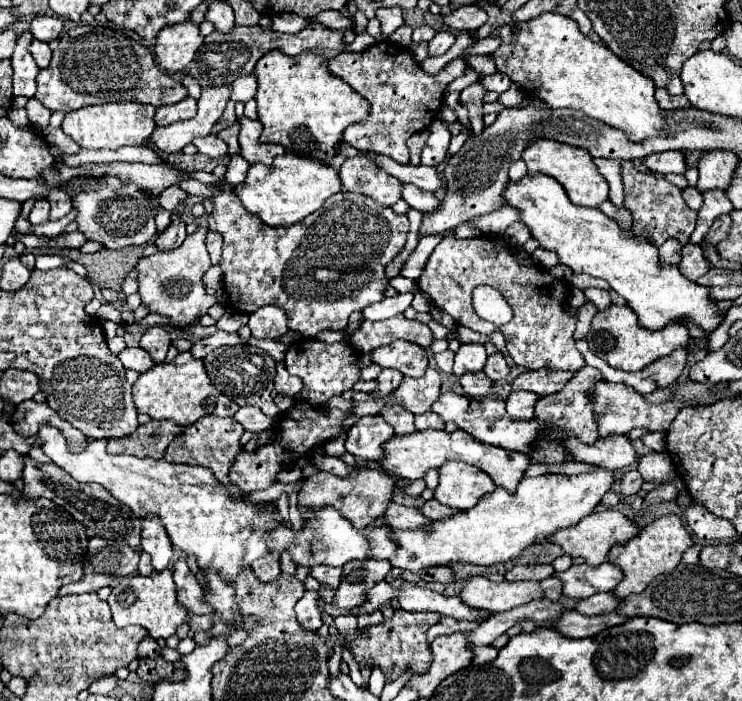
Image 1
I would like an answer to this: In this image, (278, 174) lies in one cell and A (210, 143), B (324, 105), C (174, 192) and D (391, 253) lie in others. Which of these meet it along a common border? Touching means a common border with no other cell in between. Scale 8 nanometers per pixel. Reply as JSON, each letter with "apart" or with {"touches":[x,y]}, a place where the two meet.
{"A":"apart","B":{"touches":[310,159]},"C":"apart","D":{"touches":[279,227]}}

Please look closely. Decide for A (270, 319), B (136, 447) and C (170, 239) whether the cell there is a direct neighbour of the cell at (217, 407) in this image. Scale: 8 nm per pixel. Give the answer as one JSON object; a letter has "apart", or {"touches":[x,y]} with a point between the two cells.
{"A":"apart","B":{"touches":[169,420]},"C":"apart"}

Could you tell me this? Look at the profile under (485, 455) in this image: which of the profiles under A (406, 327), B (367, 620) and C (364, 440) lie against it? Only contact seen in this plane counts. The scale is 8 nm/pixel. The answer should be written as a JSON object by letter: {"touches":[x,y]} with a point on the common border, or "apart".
{"A":"apart","B":"apart","C":{"touches":[384,450]}}

